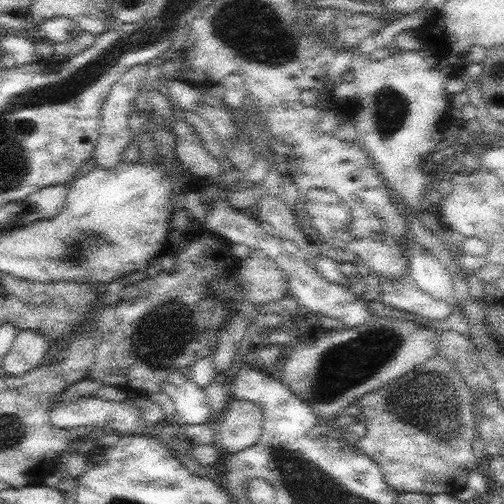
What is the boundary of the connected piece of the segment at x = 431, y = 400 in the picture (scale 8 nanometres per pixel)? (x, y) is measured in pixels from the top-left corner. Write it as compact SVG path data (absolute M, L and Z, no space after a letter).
M434 355L417 369L403 374L381 389L373 390L355 404L366 416L365 435L355 439L356 446L366 455L372 456L384 473L386 482L400 492L432 494L459 493L465 486L471 471L477 470L480 462L472 451L476 436L474 409L475 400L455 362L443 356Z

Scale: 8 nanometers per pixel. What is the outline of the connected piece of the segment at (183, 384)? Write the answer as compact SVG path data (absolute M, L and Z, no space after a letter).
M183 371L168 376L164 391L170 395L175 406L173 418L179 424L202 424L209 422L211 414L207 392Z

